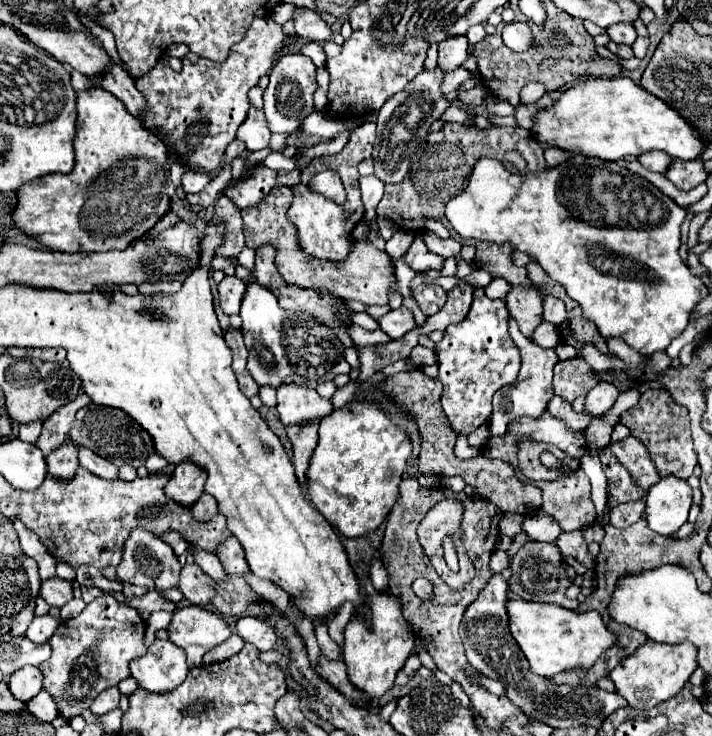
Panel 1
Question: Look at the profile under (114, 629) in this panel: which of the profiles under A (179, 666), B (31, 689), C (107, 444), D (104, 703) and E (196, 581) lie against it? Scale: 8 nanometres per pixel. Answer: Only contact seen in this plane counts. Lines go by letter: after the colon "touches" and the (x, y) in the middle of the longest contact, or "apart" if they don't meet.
A: touches (134, 659)
B: touches (43, 677)
C: apart
D: touches (99, 694)
E: apart

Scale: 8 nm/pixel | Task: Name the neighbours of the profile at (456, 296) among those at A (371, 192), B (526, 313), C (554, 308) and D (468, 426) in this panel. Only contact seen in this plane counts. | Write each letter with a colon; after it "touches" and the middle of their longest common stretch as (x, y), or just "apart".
A: apart
B: apart
C: apart
D: touches (467, 312)

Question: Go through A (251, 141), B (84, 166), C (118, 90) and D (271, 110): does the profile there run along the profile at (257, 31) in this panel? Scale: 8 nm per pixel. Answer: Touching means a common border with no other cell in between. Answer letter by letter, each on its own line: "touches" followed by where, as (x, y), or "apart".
A: touches (241, 122)
B: touches (145, 126)
C: touches (144, 98)
D: touches (275, 63)

